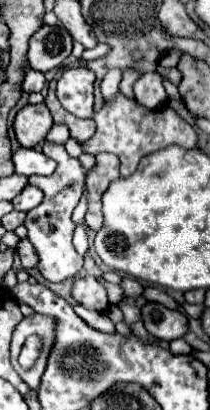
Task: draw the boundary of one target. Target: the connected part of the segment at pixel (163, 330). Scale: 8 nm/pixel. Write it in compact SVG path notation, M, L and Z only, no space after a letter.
M147 303L143 307L143 323L145 329L161 341L179 339L189 331L187 317L181 311L171 311L159 303Z

